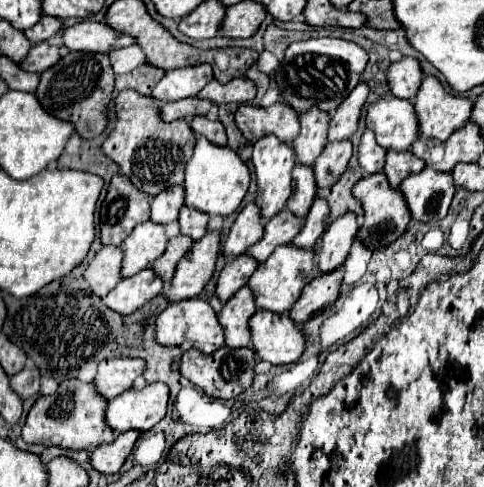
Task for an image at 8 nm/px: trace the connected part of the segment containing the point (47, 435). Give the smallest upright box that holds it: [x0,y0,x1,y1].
[23,380,117,450]

